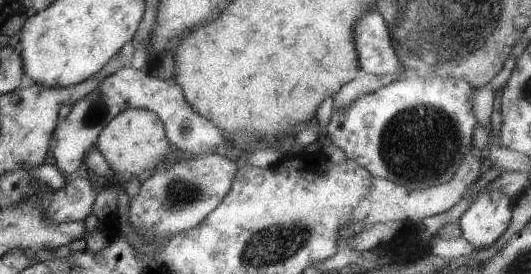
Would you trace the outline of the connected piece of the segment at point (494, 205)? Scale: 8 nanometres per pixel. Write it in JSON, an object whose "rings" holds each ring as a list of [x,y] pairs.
{"rings":[[[489,189],[473,199],[460,219],[462,235],[477,249],[491,247],[509,227],[513,195]]]}

